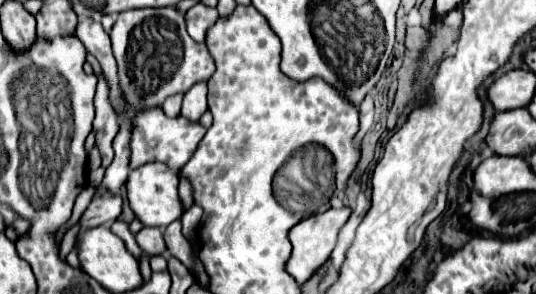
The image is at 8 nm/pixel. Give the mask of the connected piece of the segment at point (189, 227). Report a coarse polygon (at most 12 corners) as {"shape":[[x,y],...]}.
{"shape":[[198,204],[184,212],[182,232],[192,242],[194,248],[200,248],[194,242],[196,228],[202,218],[202,208]]}

